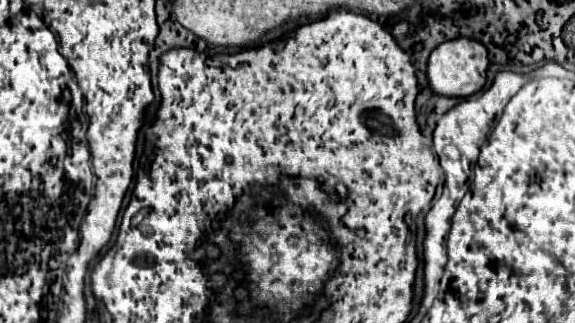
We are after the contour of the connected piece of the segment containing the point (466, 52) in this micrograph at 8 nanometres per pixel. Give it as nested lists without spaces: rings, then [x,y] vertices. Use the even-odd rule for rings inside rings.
[[[457,37],[451,41],[441,43],[429,57],[429,67],[427,67],[427,77],[429,85],[437,95],[445,97],[469,97],[477,91],[483,89],[485,79],[487,79],[487,67],[489,67],[489,57],[487,49],[469,37]]]

